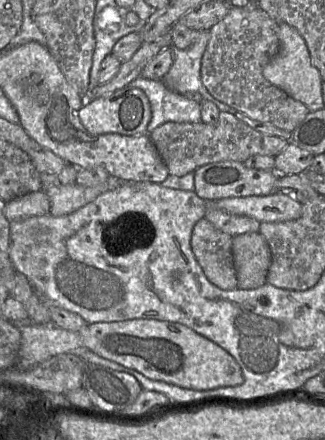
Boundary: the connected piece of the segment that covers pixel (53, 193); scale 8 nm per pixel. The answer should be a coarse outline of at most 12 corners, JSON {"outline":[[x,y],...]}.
{"outline":[[110,176],[93,187],[47,187],[49,214],[73,213],[123,181]]}

